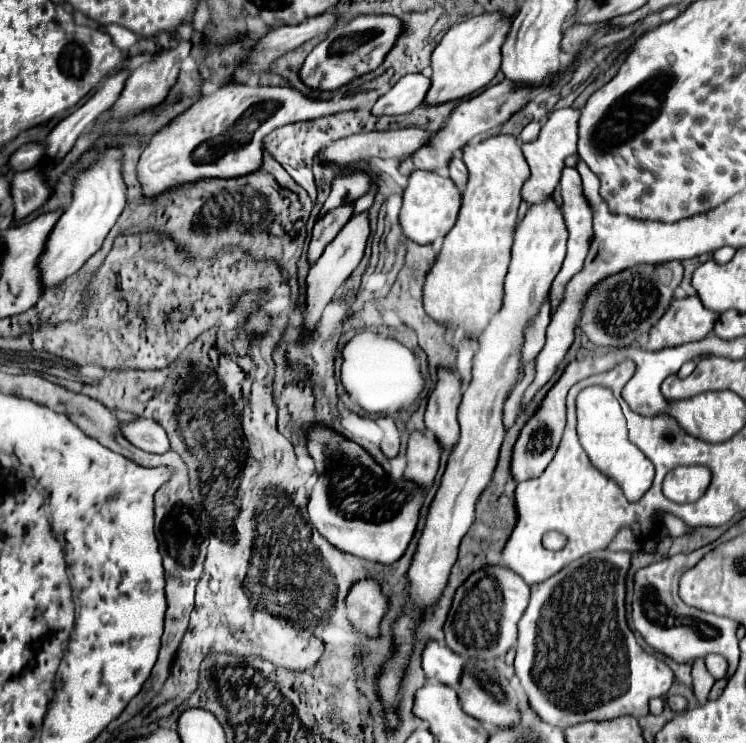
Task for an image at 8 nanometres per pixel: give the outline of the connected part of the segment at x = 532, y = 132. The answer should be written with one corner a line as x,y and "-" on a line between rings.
530,122
521,132
519,139
523,143
532,142
537,139
541,125
538,122

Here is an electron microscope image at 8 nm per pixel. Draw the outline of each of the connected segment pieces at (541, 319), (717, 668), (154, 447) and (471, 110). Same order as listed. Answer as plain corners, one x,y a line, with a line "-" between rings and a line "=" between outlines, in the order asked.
546,300
546,304
540,308
538,316
530,322
530,326
526,328
524,336
524,348
522,348
522,362
528,362
532,358
538,356
538,352
544,346
544,332
550,324
550,300
=
709,654
704,659
708,671
716,678
722,679
726,677
728,663
721,655
=
136,418
130,422
120,422
120,432
130,444
134,444
144,452
160,454
170,450
170,442
164,428
152,418
=
504,80
496,86
486,88
482,94
478,94
466,102
460,102
460,106
448,118
446,126
434,134
434,148
422,148
422,152
416,152
410,160
404,160
400,164
402,174
408,176
412,170
438,170
438,168
446,166
452,160
454,152
458,148
464,148
474,136
484,134
496,126
502,126
514,112
522,110
528,104
530,94
532,94
532,86
518,86
516,84
516,98
514,98
512,84
508,80

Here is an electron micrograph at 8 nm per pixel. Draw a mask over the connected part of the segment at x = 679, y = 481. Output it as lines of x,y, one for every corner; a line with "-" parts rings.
680,466
664,478
662,492
672,502
696,502
712,480
706,466

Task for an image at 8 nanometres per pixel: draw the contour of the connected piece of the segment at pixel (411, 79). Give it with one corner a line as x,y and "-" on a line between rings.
406,74
400,78
384,96
376,100
372,106
374,116
398,116
408,114
420,106
422,96
426,96
426,88
430,82
424,74

